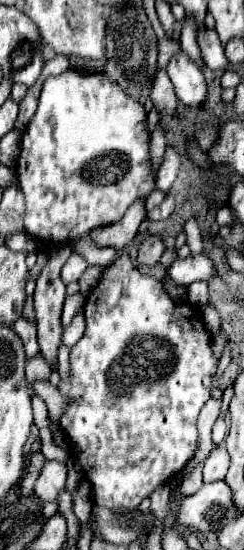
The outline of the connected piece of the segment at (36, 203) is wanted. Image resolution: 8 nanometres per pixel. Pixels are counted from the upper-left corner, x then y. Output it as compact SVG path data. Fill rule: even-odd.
M65 71L57 77L49 77L43 83L41 89L41 97L39 97L39 107L37 113L33 115L29 127L29 135L27 129L23 133L21 139L21 153L17 159L17 177L19 177L19 187L25 193L25 201L27 201L27 209L25 209L25 233L31 239L37 241L49 241L49 243L63 243L63 241L77 241L83 235L87 235L91 229L95 227L107 227L113 223L119 223L123 213L127 211L127 207L139 199L147 199L149 193L155 189L155 181L157 181L157 173L151 169L151 157L149 157L149 127L147 127L147 113L145 107L131 97L129 93L125 93L119 83L111 81L105 73L79 73L79 71Z

